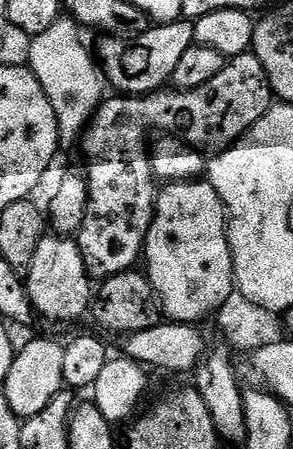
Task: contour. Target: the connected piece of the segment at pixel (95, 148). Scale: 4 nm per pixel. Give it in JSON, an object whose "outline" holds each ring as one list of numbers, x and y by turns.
{"outline":[[252,52,229,59,219,74,212,76,208,84,195,90,175,92,173,89,163,88,155,90,153,94,114,97,118,98,107,97,99,105,80,138,82,154,86,157,84,173,88,184,88,206,84,224,78,230,76,241,84,256,86,270,94,280,105,280,114,274,135,269,146,249,146,237,154,219,156,197,156,179,150,173,150,130,158,130,154,132,165,132,167,135,180,138,203,152,221,152,233,146,243,134,247,134,272,105,270,81,260,60]]}

